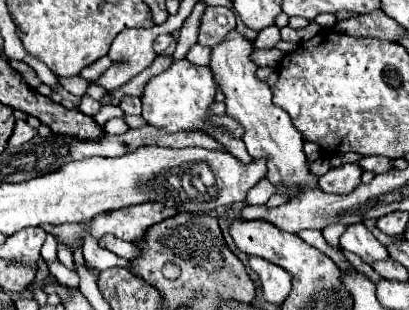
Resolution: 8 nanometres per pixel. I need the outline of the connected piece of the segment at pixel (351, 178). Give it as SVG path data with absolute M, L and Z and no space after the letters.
M344 164L338 168L330 168L318 182L322 192L332 194L348 194L362 180L362 168L358 164Z

